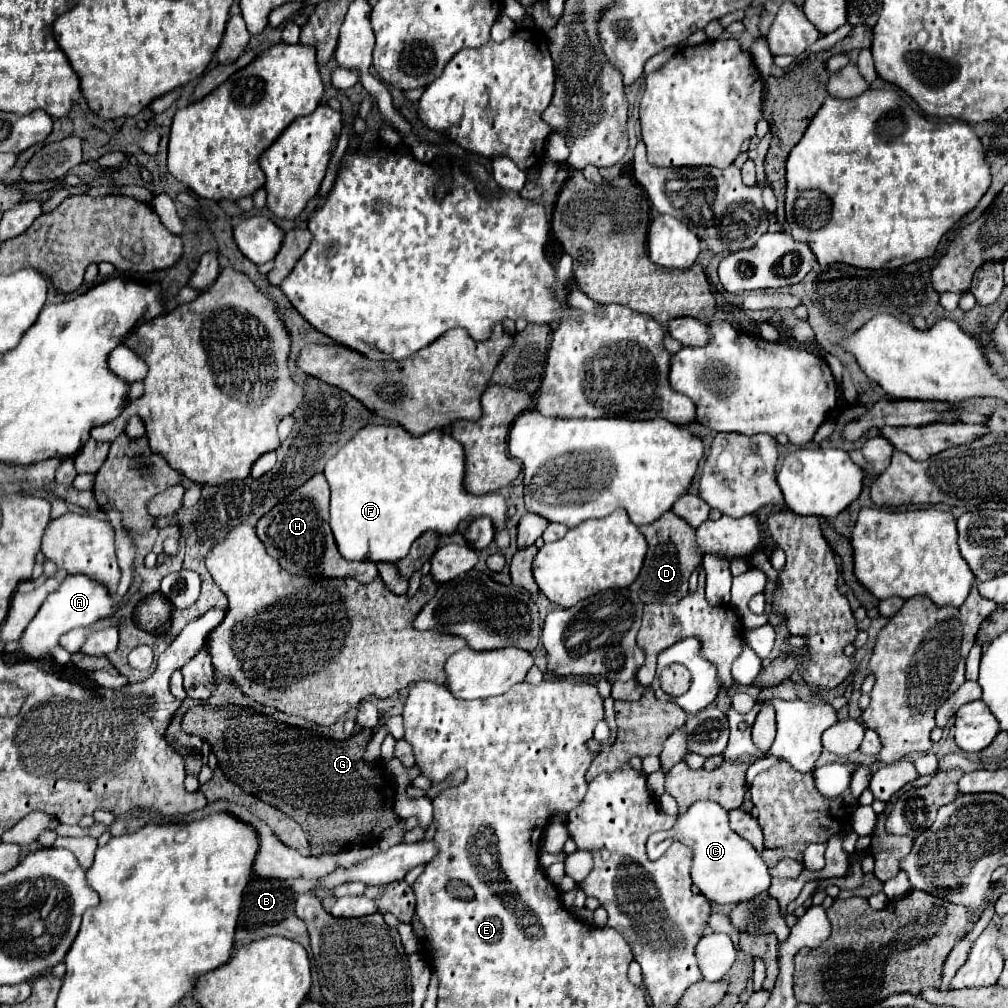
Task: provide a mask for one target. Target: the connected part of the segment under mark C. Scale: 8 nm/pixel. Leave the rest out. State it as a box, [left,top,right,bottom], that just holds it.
[673,801,771,905]

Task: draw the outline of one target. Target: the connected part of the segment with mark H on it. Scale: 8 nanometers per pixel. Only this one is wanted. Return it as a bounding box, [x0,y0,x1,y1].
[257,473,377,583]

